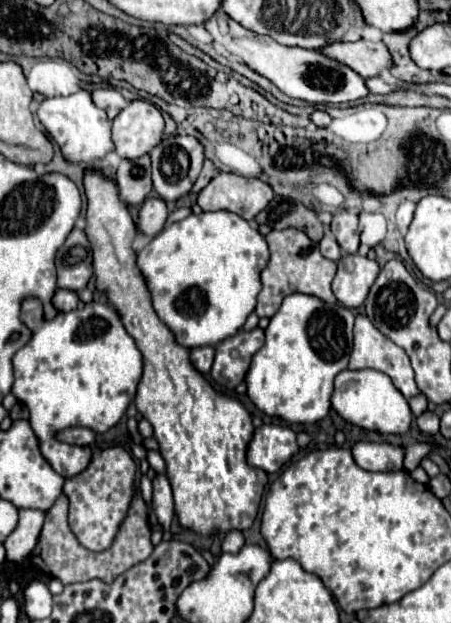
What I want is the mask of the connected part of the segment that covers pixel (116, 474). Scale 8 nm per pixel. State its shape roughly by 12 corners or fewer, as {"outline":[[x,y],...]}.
{"outline":[[85,427],[57,439],[93,447],[67,479],[69,527],[105,551],[133,499],[137,465],[119,445],[99,449]]}

